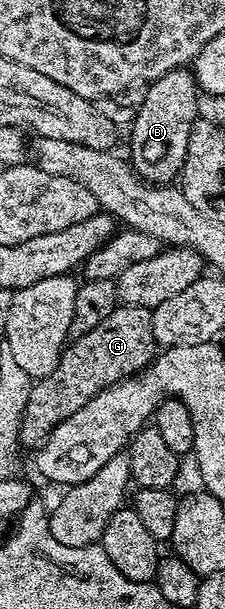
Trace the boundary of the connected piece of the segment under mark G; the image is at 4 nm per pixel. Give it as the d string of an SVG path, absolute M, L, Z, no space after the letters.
M121 303L115 311L111 311L111 315L107 315L107 319L103 319L103 323L99 323L99 327L87 331L87 335L72 338L61 350L61 358L57 361L55 371L51 371L51 375L33 381L33 390L27 399L27 407L23 411L21 420L20 444L24 448L26 445L30 451L36 450L58 423L75 415L79 407L91 403L91 399L95 399L99 391L111 387L117 381L133 376L134 373L140 373L142 369L149 366L159 349L151 327L152 318L152 309Z

